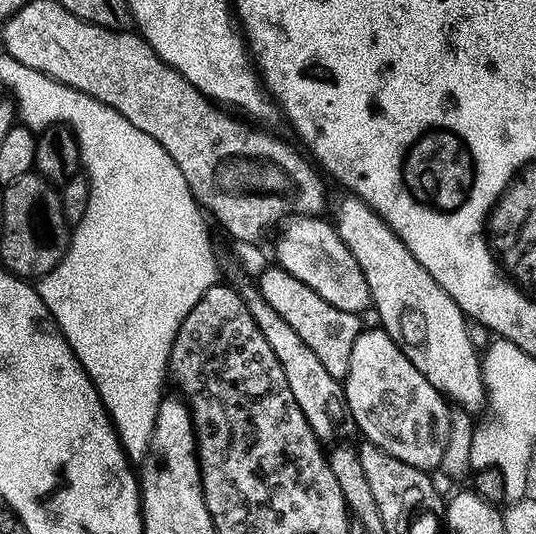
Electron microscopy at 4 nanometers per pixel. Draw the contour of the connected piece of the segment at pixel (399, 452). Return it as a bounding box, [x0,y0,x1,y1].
[343,326,451,473]

